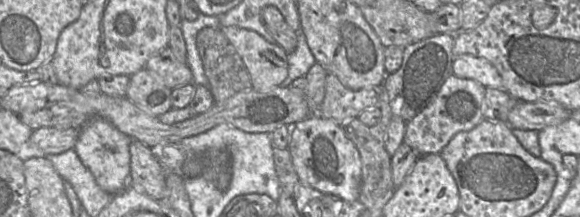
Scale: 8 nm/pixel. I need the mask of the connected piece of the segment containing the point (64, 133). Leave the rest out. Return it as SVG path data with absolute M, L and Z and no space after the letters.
M41 127L30 139L46 154L61 154L75 148L79 133L80 128Z

